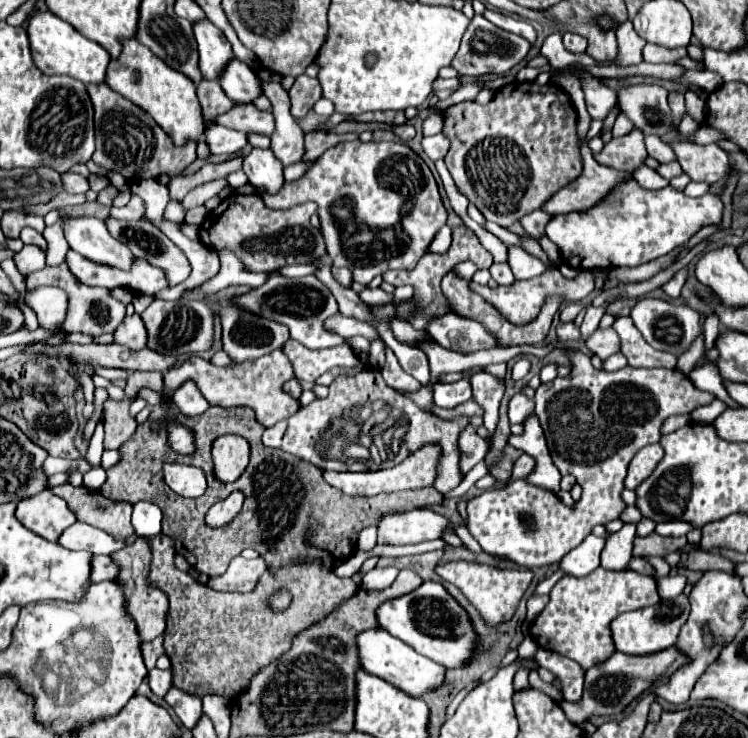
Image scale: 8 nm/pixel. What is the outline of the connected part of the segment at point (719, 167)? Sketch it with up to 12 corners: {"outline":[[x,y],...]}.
{"outline":[[677,131],[661,139],[693,181],[713,185],[731,169],[719,145],[681,141]]}

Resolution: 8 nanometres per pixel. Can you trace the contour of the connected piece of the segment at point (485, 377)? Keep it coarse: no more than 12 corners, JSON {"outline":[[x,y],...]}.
{"outline":[[485,371],[471,377],[473,401],[483,407],[491,449],[503,383]]}

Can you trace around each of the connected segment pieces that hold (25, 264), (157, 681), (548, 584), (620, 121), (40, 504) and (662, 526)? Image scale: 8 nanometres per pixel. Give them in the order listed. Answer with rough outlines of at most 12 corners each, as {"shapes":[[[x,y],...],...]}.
{"shapes":[[[25,245],[13,257],[21,275],[45,267],[45,251]],[[149,671],[149,687],[157,697],[165,697],[173,687],[173,671]],[[555,571],[551,577],[537,583],[533,595],[545,595],[563,577],[563,571]],[[621,113],[613,127],[613,137],[633,131],[633,125]],[[49,489],[19,501],[29,531],[57,541],[77,521]],[[663,521],[655,533],[679,537],[687,535],[693,525],[687,521]]]}

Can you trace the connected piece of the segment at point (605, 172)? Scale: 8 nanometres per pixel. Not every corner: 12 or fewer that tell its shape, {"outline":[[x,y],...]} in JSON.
{"outline":[[583,141],[583,173],[543,203],[545,213],[583,211],[631,177],[599,165]]}

